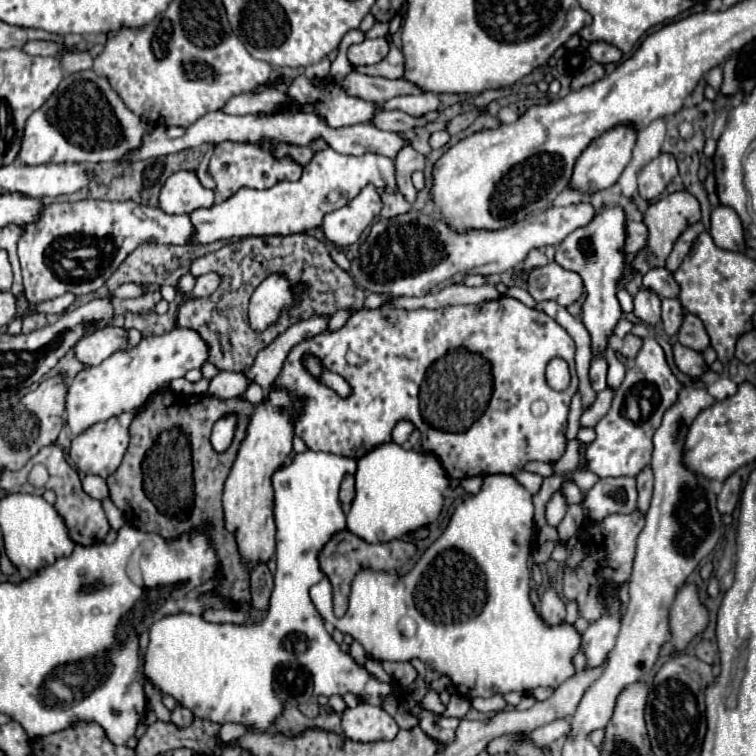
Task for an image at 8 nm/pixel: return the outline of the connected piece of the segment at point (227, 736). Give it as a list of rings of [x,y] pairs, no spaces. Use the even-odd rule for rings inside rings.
[[[226,723],[226,725],[222,725],[222,727],[220,727],[220,731],[216,733],[216,739],[218,739],[218,743],[220,743],[220,745],[226,745],[226,743],[230,743],[230,741],[240,739],[246,731],[248,731],[248,727],[244,727],[244,725]]]

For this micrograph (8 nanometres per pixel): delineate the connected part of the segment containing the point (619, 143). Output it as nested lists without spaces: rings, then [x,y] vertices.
[[[616,125],[614,129],[606,131],[600,139],[596,139],[576,161],[574,165],[574,173],[572,173],[572,181],[570,185],[578,191],[582,191],[584,195],[608,189],[610,185],[614,185],[620,177],[620,173],[626,169],[626,165],[632,159],[632,149],[636,145],[636,135],[638,131],[634,129],[634,125]]]

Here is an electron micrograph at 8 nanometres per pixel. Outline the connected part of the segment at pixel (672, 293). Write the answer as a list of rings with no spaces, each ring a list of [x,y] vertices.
[[[654,267],[650,269],[646,275],[644,275],[644,283],[642,283],[644,289],[650,289],[654,291],[660,299],[666,299],[666,297],[678,297],[678,283],[674,281],[672,273],[664,267]]]

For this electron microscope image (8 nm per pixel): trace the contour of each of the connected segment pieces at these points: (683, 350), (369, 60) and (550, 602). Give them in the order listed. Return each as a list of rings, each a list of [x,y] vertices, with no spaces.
[[[680,343],[674,345],[674,363],[688,377],[700,377],[704,371],[708,371],[708,367],[704,365],[702,353],[696,353],[688,347],[682,347]]]
[[[386,37],[378,39],[364,39],[358,45],[352,45],[348,49],[348,59],[352,65],[376,65],[382,61],[390,51],[390,43]]]
[[[548,589],[542,597],[542,605],[538,609],[538,615],[542,617],[542,621],[550,627],[558,625],[564,621],[566,617],[566,609],[564,609],[564,601],[556,595],[554,589]]]

